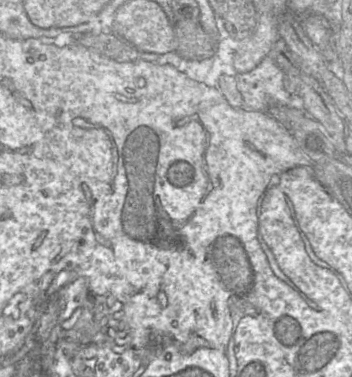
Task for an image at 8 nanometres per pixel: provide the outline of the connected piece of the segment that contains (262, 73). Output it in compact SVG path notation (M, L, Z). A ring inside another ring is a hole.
M267 55L251 71L235 76L237 88L243 99L244 110L266 111L273 105L290 106L304 109L303 99L296 94L289 94L283 87L285 72L276 64L275 60Z

